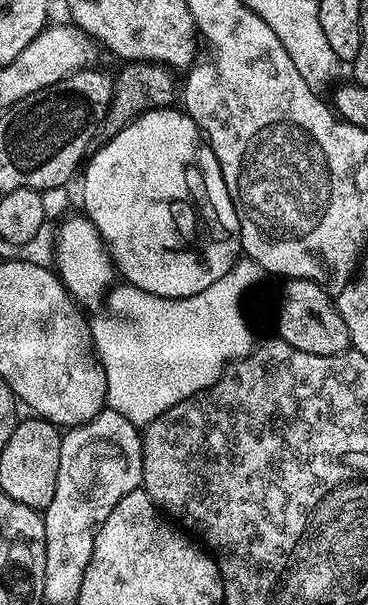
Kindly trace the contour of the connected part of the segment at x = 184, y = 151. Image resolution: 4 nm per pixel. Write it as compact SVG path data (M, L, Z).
M173 106L143 112L109 136L83 165L83 211L108 245L117 273L138 290L171 300L190 298L218 282L241 259L240 219L226 190L218 158L214 158L198 126L187 112Z

